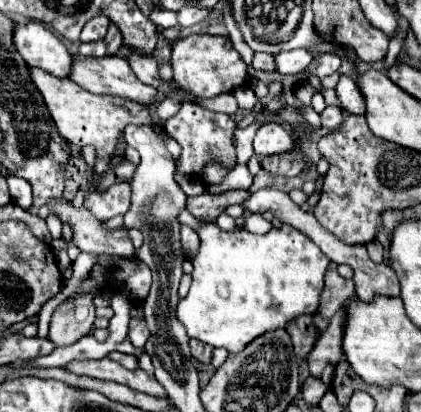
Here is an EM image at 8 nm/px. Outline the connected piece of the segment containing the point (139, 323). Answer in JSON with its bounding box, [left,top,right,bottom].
[130,318,150,348]

